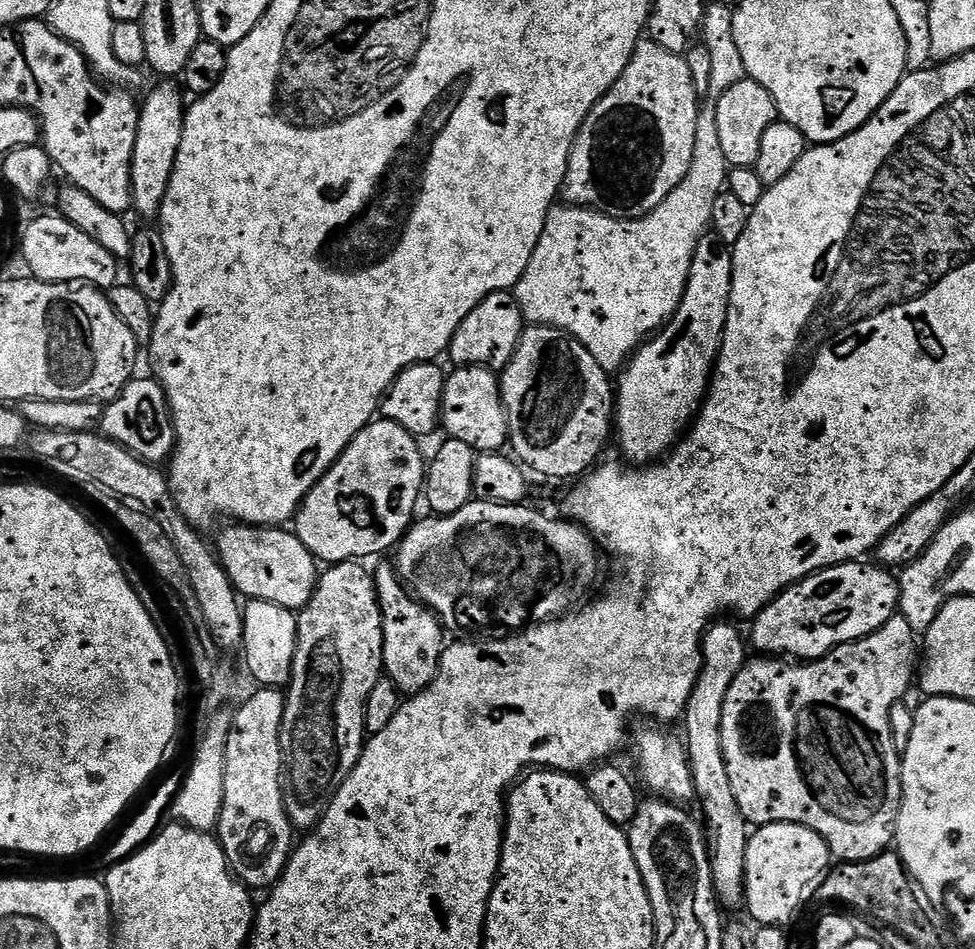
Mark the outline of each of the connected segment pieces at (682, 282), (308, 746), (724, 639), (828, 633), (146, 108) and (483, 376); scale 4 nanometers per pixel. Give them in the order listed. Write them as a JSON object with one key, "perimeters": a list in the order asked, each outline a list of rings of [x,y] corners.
{"perimeters":[[[[705,103],[694,134],[694,158],[686,178],[649,216],[619,220],[592,208],[557,203],[546,214],[542,238],[530,266],[514,289],[529,325],[545,324],[568,332],[610,374],[625,367],[632,353],[660,331],[684,297],[694,250],[709,231],[714,198],[725,191],[730,165],[718,139],[715,103]]],[[[360,562],[347,564],[334,564],[325,567],[319,573],[316,581],[316,589],[312,592],[310,602],[304,608],[299,609],[296,625],[298,626],[298,642],[294,654],[294,666],[292,667],[292,680],[286,689],[286,699],[283,701],[284,717],[282,718],[282,730],[280,731],[281,754],[283,756],[283,793],[285,812],[293,829],[311,830],[320,823],[324,816],[324,809],[334,798],[336,791],[346,782],[348,775],[354,770],[358,762],[360,752],[366,743],[366,729],[364,727],[364,707],[370,698],[370,690],[374,690],[376,683],[381,680],[384,672],[384,627],[382,626],[382,614],[380,613],[380,599],[376,597],[376,582],[371,571],[364,569]]],[[[716,622],[709,627],[700,645],[700,677],[690,694],[688,705],[684,707],[682,739],[688,747],[695,799],[700,800],[700,808],[704,811],[712,885],[716,887],[716,899],[721,909],[728,910],[743,909],[746,904],[744,875],[750,825],[742,810],[738,810],[738,798],[734,798],[734,786],[730,786],[730,774],[726,771],[726,758],[722,754],[722,706],[726,706],[730,682],[738,678],[738,670],[742,670],[749,659],[750,648],[745,633],[743,636],[734,625],[720,623],[724,622]]],[[[868,562],[823,568],[775,596],[751,621],[751,647],[772,658],[791,658],[796,662],[821,660],[839,644],[865,640],[886,626],[900,607],[901,581],[896,581],[892,577],[895,575],[883,566],[864,563]]],[[[160,82],[160,85],[149,94],[148,98],[143,100],[140,109],[138,138],[134,142],[134,158],[132,159],[132,208],[140,216],[159,217],[160,207],[166,198],[166,186],[170,186],[170,174],[178,158],[178,146],[182,146],[186,100],[180,97],[181,89],[179,87],[176,89],[172,84],[175,83]]],[[[460,366],[455,370],[456,372],[449,371],[447,373],[445,382],[444,382],[444,397],[442,398],[442,406],[440,407],[440,419],[442,421],[443,431],[448,431],[447,435],[451,439],[457,440],[458,442],[466,442],[466,446],[472,448],[473,453],[476,454],[496,454],[501,451],[500,447],[505,447],[508,444],[508,419],[506,418],[506,410],[504,409],[504,403],[500,397],[500,382],[497,376],[497,373],[490,368],[478,368],[475,366]]]]}

